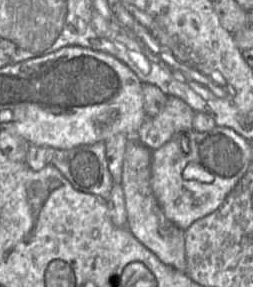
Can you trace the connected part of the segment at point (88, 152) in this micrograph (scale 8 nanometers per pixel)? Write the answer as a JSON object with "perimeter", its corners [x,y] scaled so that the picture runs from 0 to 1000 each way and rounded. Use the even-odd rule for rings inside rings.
{"perimeter":[[[403,491],[261,523],[123,505],[99,564],[130,596],[154,596],[182,575],[202,571],[241,599],[300,662],[395,683],[423,700],[439,676],[447,631],[423,578],[415,537],[415,495]]]}

